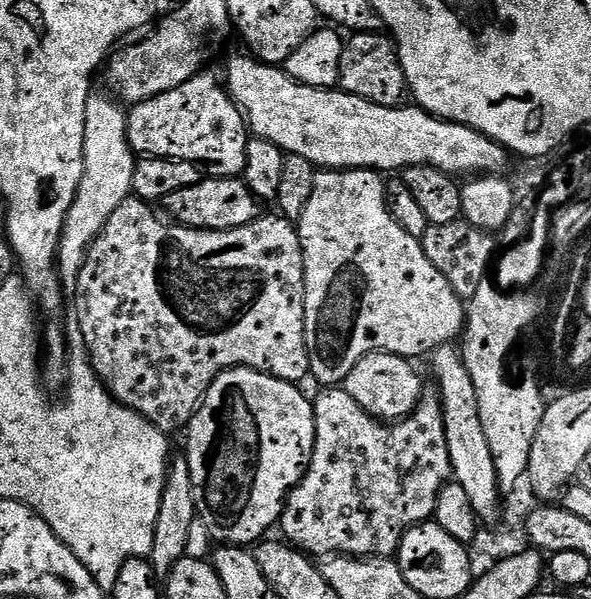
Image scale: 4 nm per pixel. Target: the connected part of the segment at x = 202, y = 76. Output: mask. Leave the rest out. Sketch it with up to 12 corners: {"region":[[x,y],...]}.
{"region":[[202,71],[128,110],[141,157],[244,174],[251,130]]}

